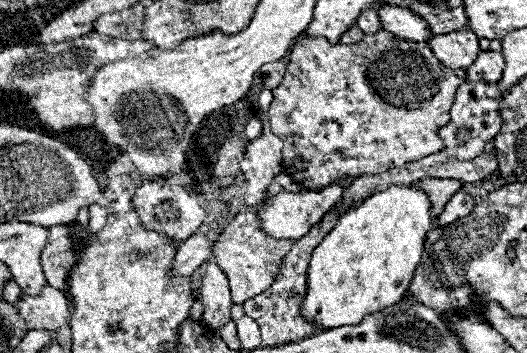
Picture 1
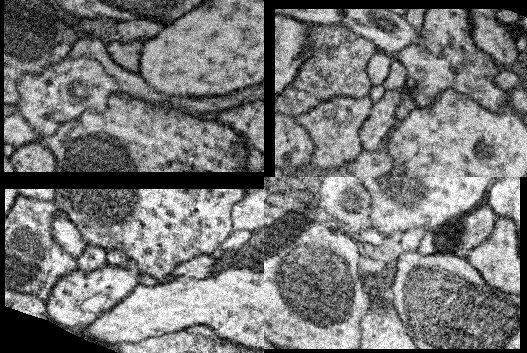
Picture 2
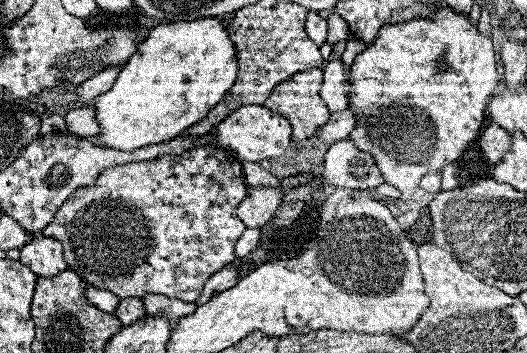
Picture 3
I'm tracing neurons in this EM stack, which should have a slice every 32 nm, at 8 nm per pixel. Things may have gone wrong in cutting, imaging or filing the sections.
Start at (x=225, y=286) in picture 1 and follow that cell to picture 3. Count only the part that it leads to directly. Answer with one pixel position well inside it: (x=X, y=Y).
(x=334, y=90)

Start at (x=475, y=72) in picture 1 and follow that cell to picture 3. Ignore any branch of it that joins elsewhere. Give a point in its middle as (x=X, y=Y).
(x=8, y=235)

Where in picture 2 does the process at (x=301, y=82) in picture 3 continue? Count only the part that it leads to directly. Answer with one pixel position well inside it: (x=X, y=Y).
(x=335, y=127)

